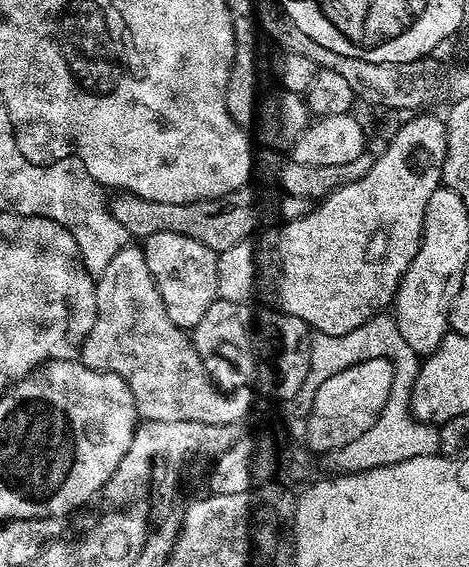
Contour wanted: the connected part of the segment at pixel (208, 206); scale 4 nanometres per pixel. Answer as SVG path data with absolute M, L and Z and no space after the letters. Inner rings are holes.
M247 186L220 198L187 204L152 202L131 192L118 192L115 200L113 197L109 201L110 213L116 222L120 222L120 226L124 226L124 230L128 230L131 238L145 238L154 232L184 234L188 238L196 238L196 242L204 242L204 246L219 253L236 246L241 240L251 239L259 229L271 222L285 222L305 216L312 207L311 201L304 198L275 194L273 191L253 192L252 189Z

